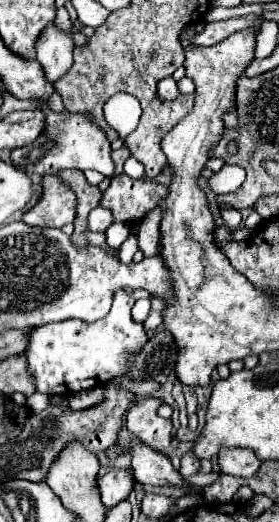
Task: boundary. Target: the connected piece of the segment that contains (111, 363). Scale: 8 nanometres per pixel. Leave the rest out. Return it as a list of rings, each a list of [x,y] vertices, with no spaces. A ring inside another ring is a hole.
[[[126,291],[116,293],[110,313],[94,323],[70,319],[46,323],[30,333],[26,357],[30,373],[36,377],[36,389],[50,395],[70,395],[88,389],[88,379],[108,383],[120,373],[120,353],[138,351],[148,341],[144,325],[134,321],[130,311],[134,297]]]

